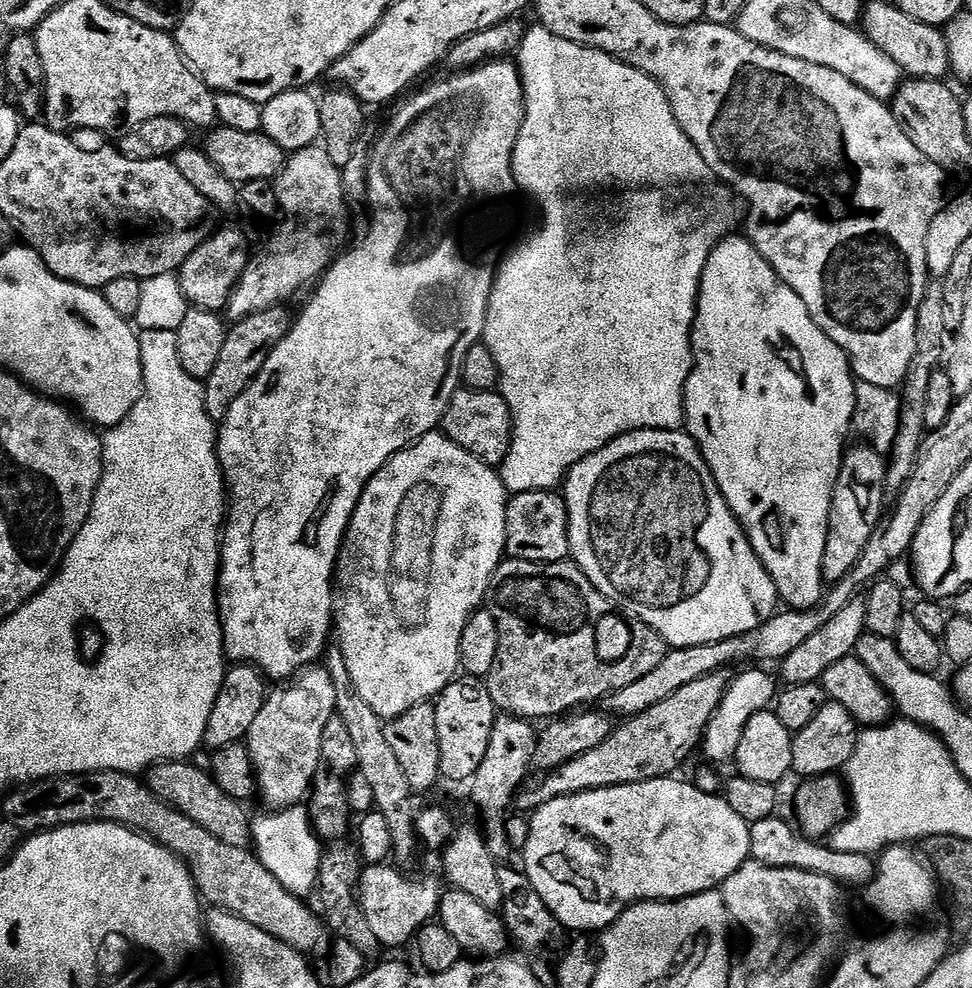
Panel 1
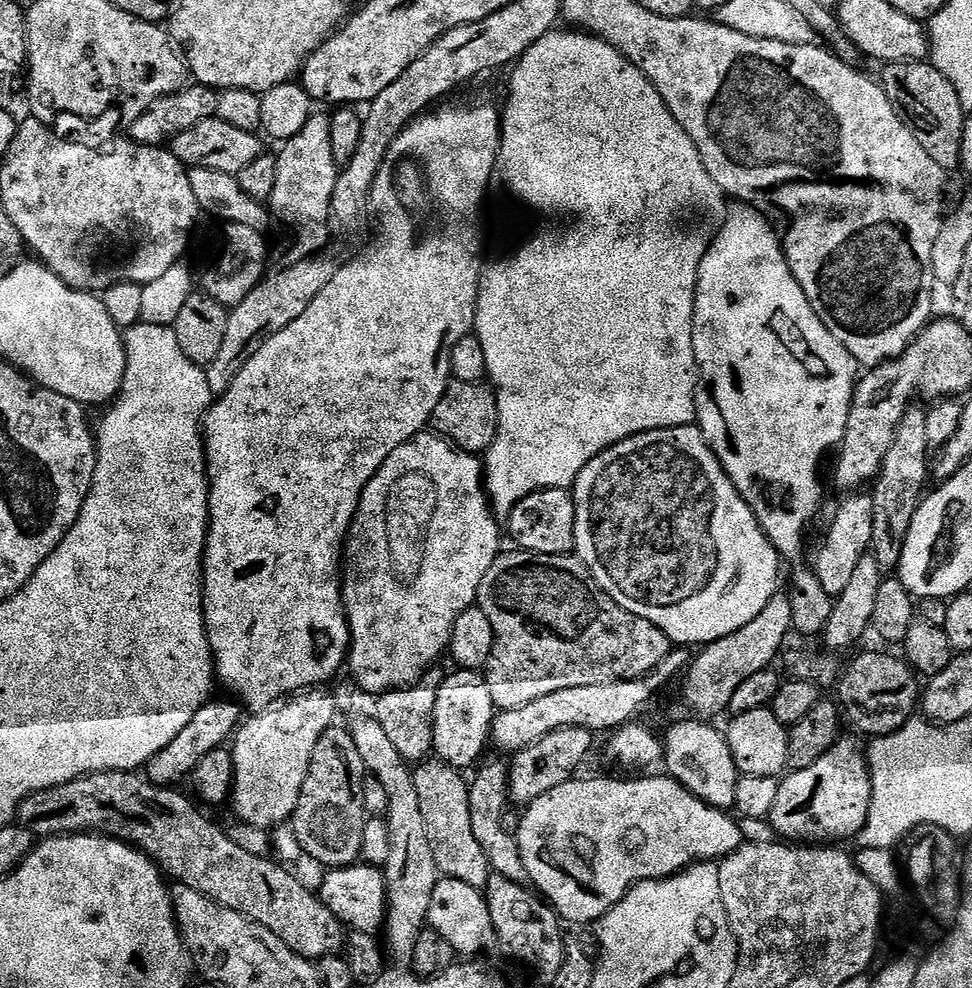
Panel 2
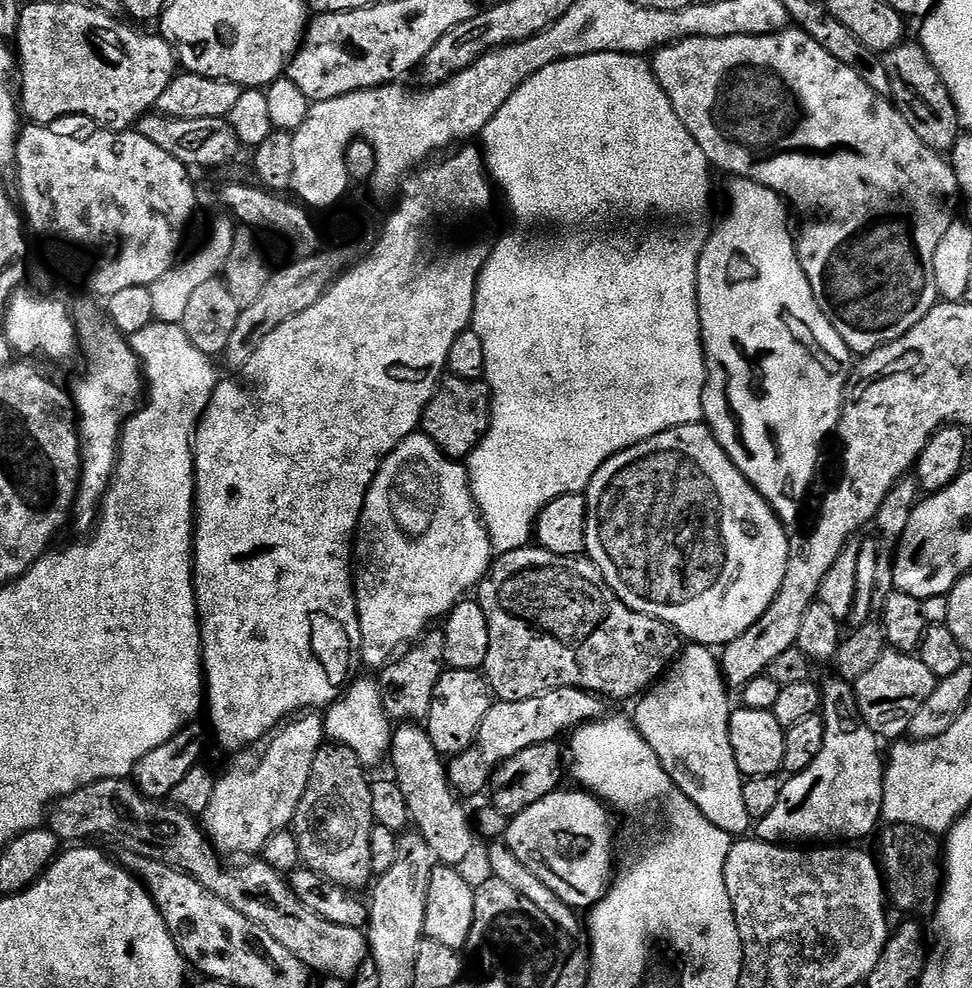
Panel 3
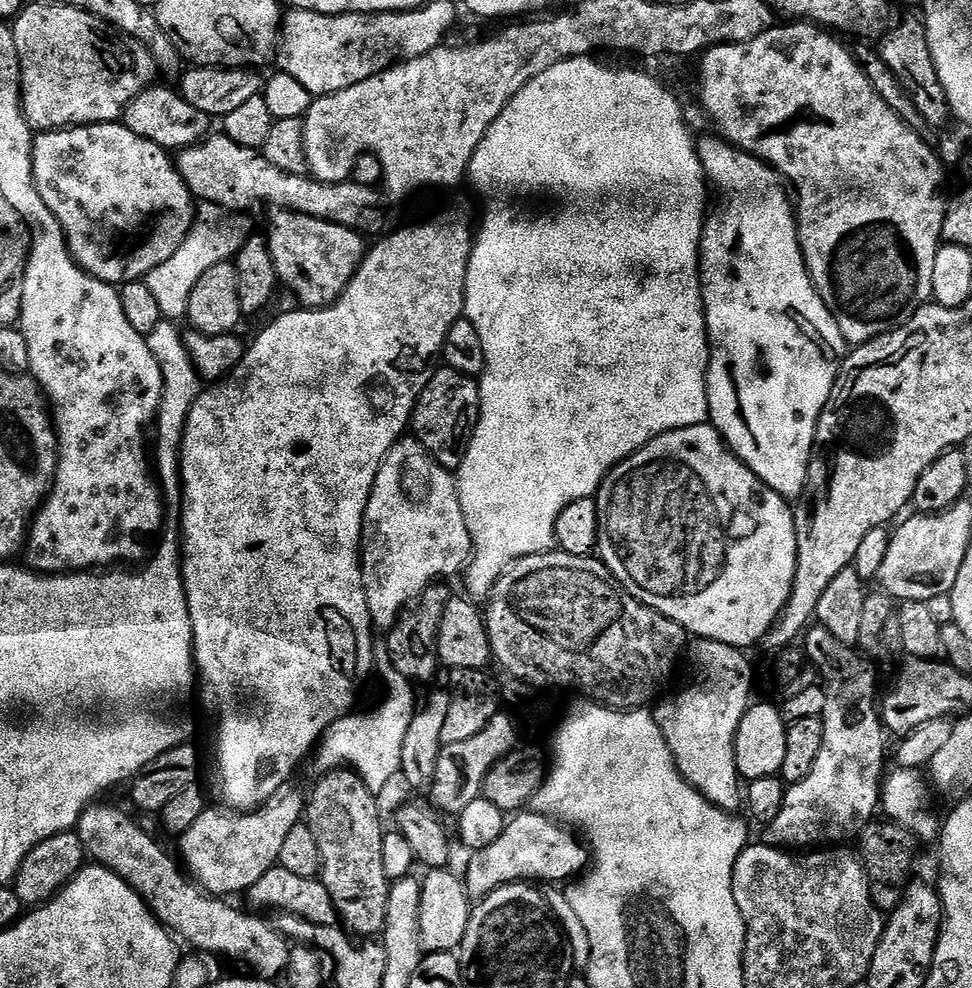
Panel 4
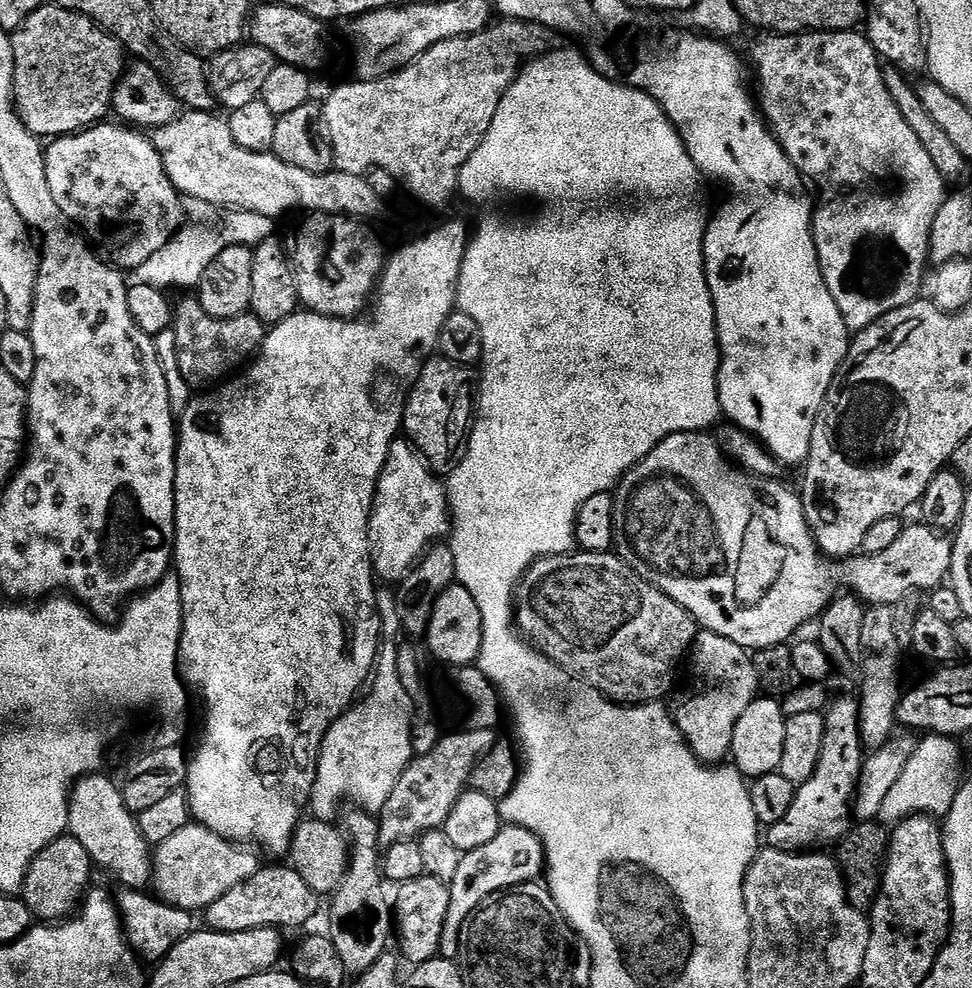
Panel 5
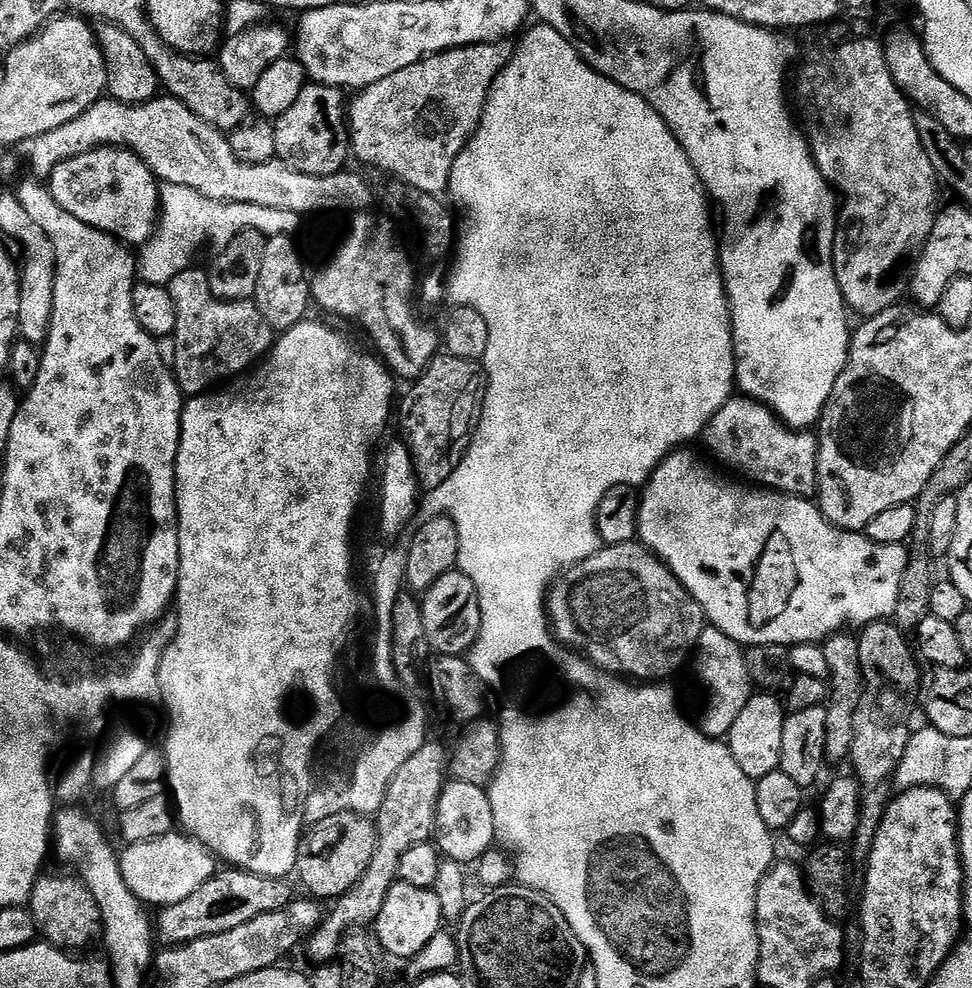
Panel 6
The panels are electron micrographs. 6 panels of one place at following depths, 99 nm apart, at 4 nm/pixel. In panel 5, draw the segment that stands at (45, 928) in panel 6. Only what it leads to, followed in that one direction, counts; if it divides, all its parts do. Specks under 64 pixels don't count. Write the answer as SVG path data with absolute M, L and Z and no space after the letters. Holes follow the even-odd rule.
M71 834L59 836L38 853L34 862L30 862L24 879L22 898L37 921L67 921L79 909L89 891L93 883L92 872L94 873L94 865L90 854L86 854L86 849L82 847L82 842L78 842L78 838Z

